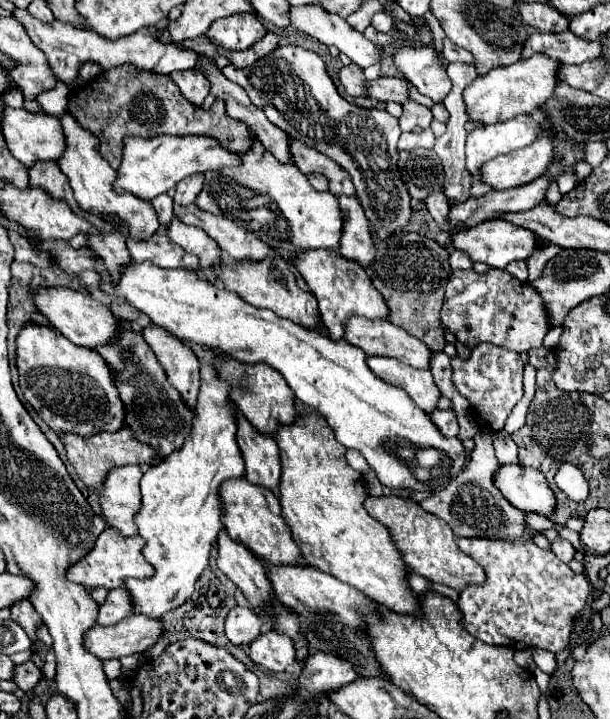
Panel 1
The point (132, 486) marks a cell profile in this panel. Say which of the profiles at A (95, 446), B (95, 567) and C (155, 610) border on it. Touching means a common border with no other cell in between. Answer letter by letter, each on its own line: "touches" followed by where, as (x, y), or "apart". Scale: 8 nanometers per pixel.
A: touches (120, 466)
B: touches (120, 532)
C: touches (141, 502)

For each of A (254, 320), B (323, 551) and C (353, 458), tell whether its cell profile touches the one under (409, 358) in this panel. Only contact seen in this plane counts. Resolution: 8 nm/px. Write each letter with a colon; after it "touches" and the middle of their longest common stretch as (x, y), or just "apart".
A: touches (356, 346)
B: apart
C: apart

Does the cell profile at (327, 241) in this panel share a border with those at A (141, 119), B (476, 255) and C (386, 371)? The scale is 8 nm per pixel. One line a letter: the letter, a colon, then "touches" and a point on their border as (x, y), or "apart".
A: touches (249, 147)
B: apart
C: apart

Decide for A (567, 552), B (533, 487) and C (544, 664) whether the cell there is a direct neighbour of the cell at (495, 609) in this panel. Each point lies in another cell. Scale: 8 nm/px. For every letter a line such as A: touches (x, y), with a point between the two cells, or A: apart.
A: touches (559, 557)
B: apart
C: touches (543, 649)

